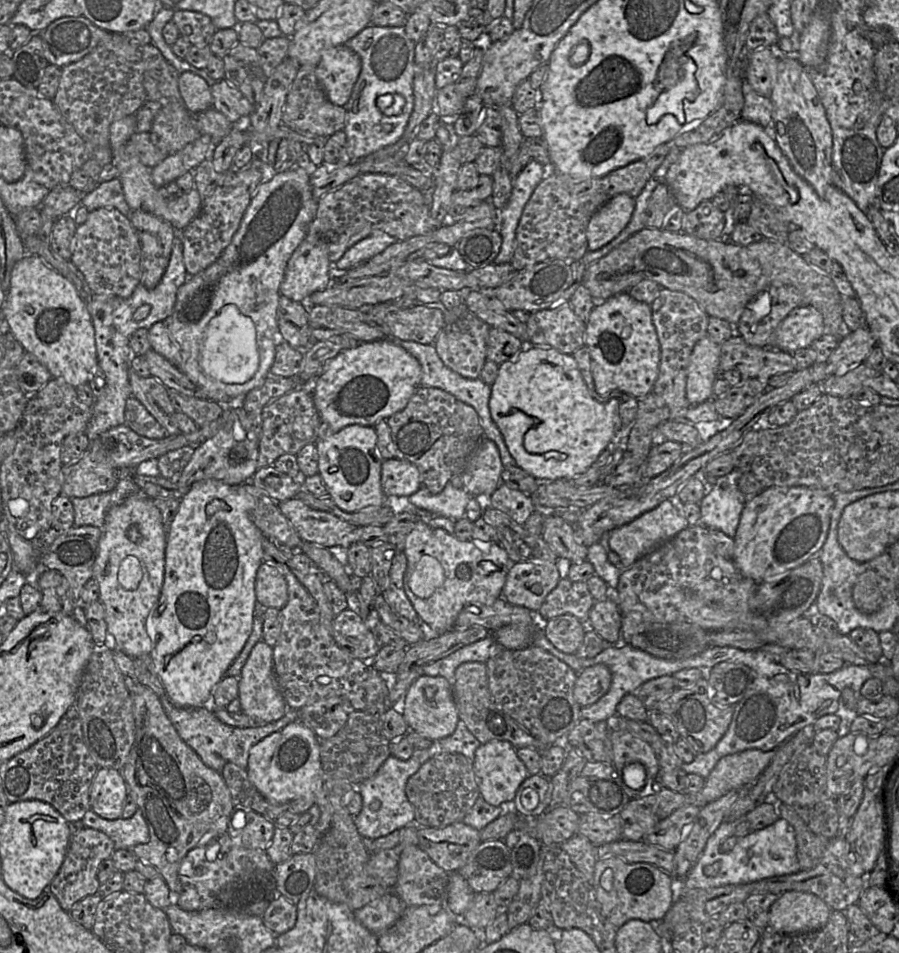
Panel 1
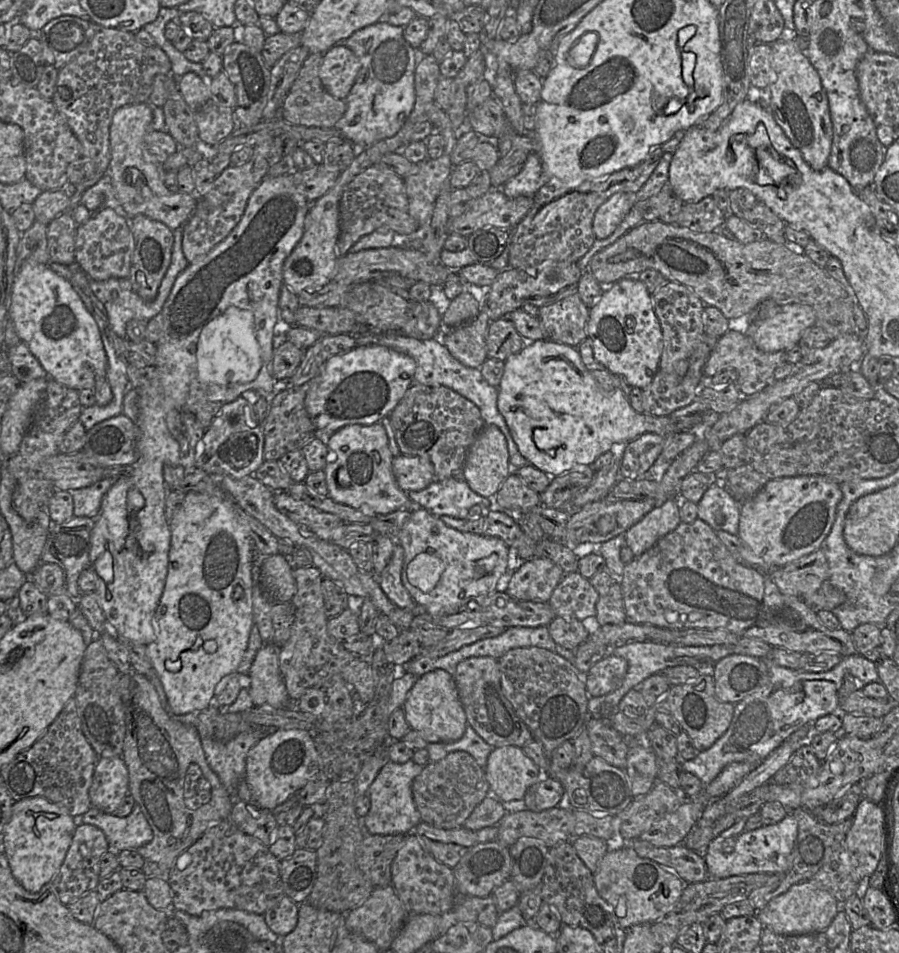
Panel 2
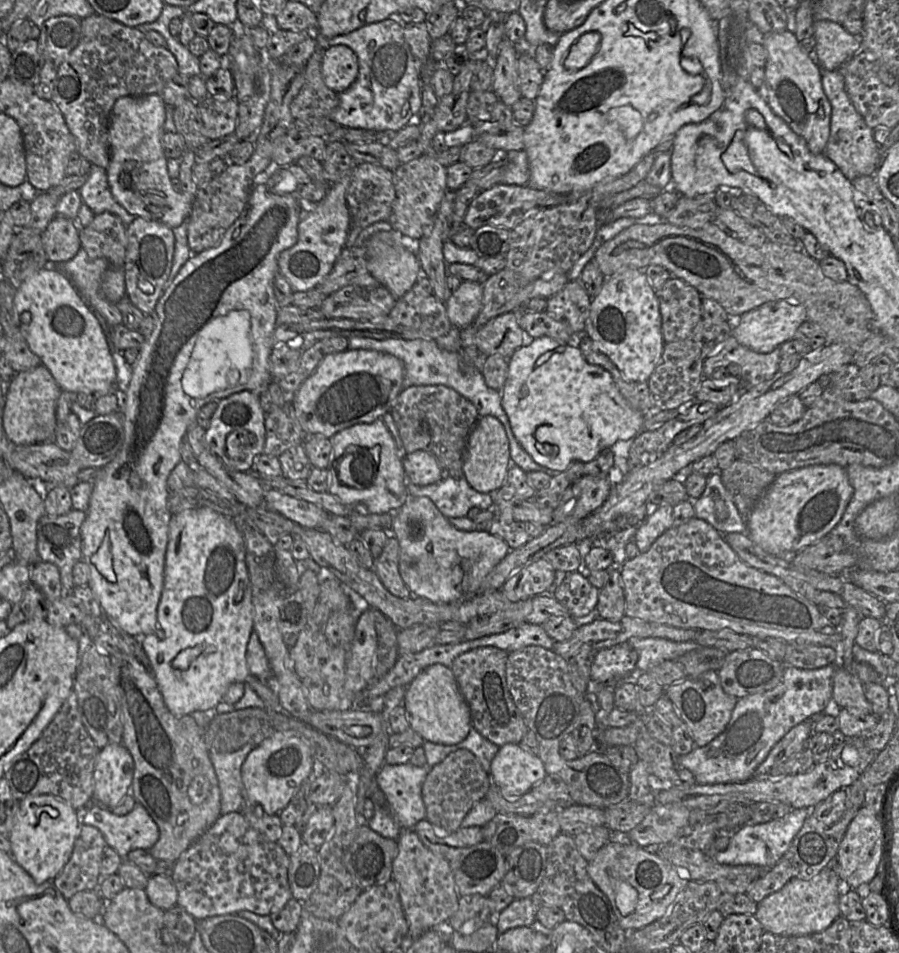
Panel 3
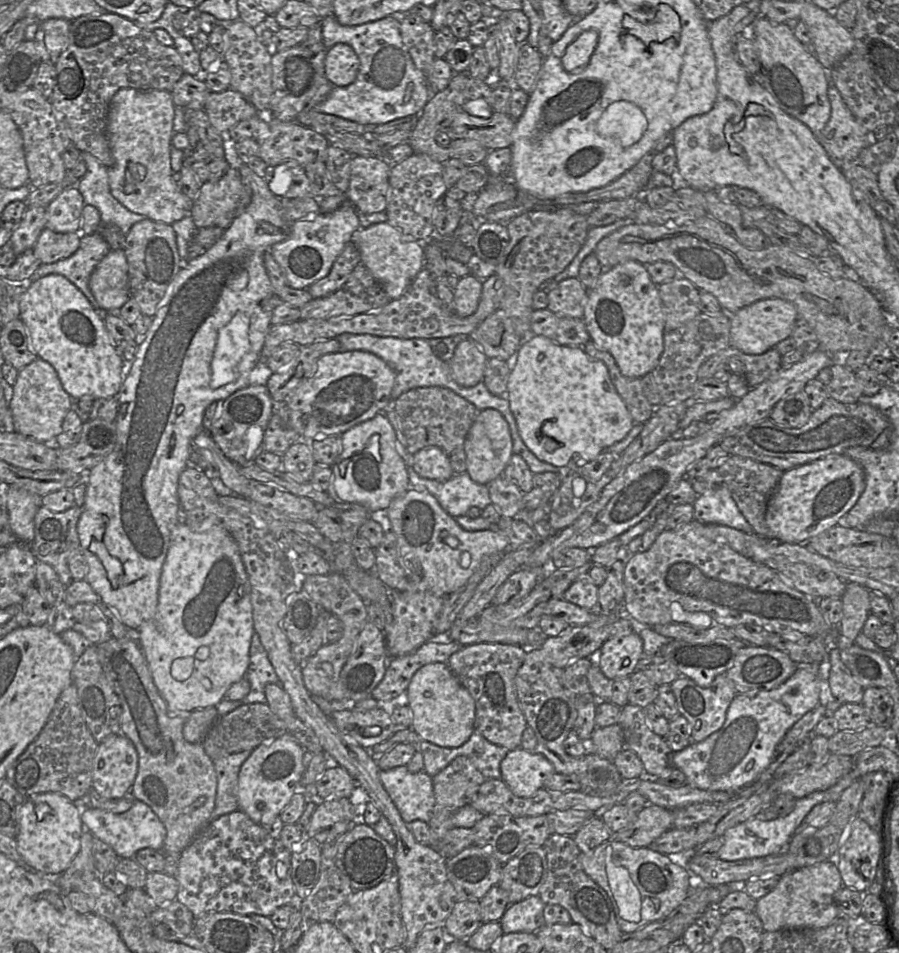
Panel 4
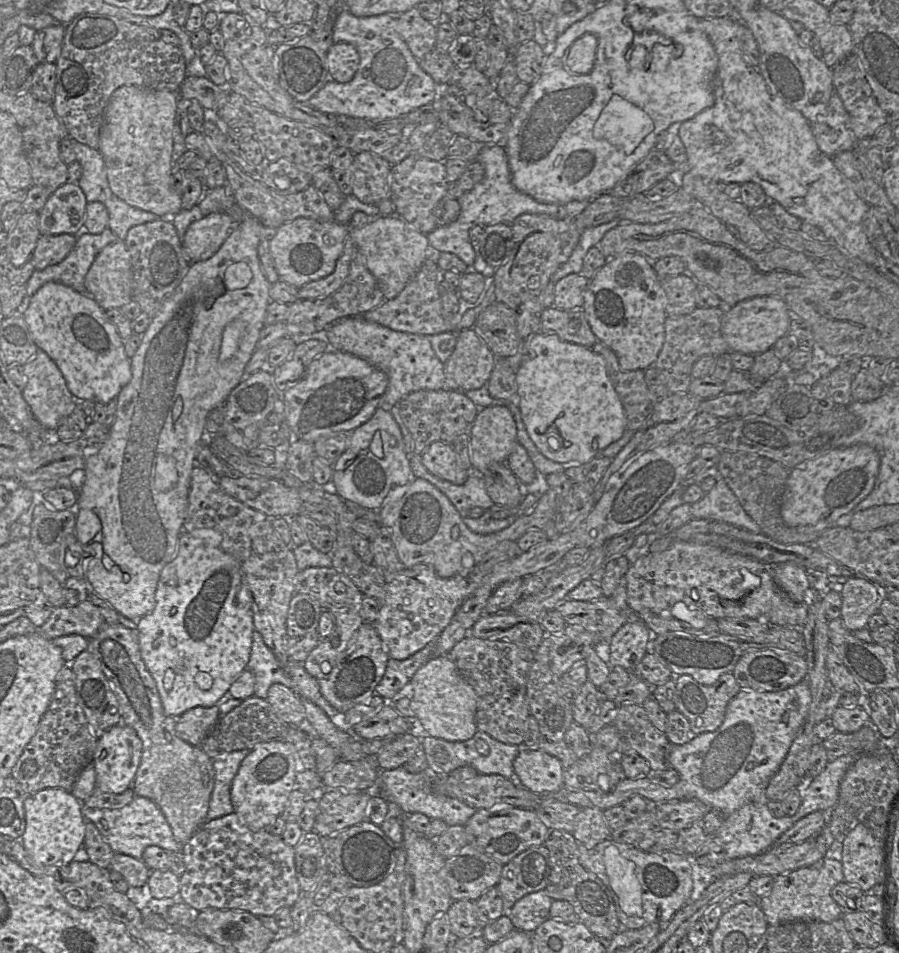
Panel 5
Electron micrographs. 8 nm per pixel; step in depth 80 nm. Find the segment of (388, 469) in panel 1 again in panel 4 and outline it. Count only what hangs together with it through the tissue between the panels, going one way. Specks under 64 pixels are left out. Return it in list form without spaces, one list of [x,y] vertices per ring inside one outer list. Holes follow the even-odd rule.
[[[437,446],[425,447],[413,454],[413,469],[422,478],[446,481],[454,474],[450,456]]]

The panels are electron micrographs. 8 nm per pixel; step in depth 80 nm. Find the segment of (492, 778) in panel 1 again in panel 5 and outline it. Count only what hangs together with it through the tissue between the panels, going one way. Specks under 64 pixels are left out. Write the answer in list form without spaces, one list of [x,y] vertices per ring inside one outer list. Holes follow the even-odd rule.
[[[522,746],[513,768],[519,785],[533,793],[555,792],[564,786],[560,760],[538,748]]]

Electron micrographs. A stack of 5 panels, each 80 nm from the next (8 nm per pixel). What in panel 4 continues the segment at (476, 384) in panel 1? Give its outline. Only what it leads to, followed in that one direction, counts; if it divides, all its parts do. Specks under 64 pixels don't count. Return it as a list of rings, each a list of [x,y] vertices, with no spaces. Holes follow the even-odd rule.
[[[343,333],[336,337],[339,341],[340,351],[366,351],[384,360],[396,373],[395,383],[392,390],[392,398],[396,400],[400,395],[413,388],[419,387],[444,387],[454,391],[456,394],[471,402],[481,411],[485,409],[495,409],[499,411],[509,424],[513,441],[513,453],[521,456],[529,466],[533,474],[543,472],[553,472],[561,478],[570,473],[569,467],[556,467],[539,460],[525,445],[519,435],[516,420],[510,409],[506,396],[493,395],[485,385],[484,380],[473,387],[463,387],[457,384],[452,377],[449,361],[454,355],[456,347],[470,335],[457,334],[455,336],[443,338],[412,338],[403,339],[396,337],[380,337],[370,334]]]

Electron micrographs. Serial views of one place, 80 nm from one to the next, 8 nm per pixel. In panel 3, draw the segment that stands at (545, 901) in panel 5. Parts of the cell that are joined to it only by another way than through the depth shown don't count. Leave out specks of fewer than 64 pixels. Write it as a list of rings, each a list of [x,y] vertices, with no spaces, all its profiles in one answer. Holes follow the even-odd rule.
[[[538,893],[529,898],[513,900],[506,909],[496,914],[495,925],[499,935],[514,928],[532,926],[537,920],[539,907]]]

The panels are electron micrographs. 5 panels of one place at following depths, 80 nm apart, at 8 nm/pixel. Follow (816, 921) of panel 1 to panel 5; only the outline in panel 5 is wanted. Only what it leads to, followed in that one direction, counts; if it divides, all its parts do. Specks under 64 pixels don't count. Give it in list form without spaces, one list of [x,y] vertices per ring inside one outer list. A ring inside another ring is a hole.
[[[825,857],[812,866],[775,876],[772,890],[759,899],[758,905],[768,925],[799,920],[830,923],[843,915],[841,908],[831,896],[833,887],[842,881],[844,875],[841,860]]]

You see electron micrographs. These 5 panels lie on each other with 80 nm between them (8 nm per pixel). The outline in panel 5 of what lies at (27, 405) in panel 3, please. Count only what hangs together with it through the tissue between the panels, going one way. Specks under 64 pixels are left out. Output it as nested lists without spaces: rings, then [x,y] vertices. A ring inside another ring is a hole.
[[[43,351],[36,354],[23,365],[27,383],[22,388],[22,396],[29,405],[34,417],[50,432],[54,432],[61,420],[76,407],[77,400],[67,388],[65,379],[55,362]]]

